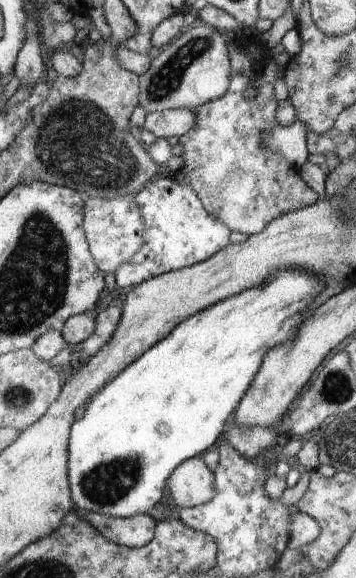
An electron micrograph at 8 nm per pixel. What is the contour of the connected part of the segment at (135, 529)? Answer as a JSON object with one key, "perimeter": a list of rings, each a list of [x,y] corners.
{"perimeter":[[[88,511],[83,512],[83,514],[85,514],[85,517],[81,516],[81,518],[87,520],[105,539],[128,548],[142,548],[146,546],[153,540],[158,528],[157,520],[149,516],[149,514],[137,514],[128,518],[106,516]]]}

